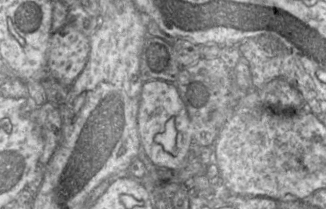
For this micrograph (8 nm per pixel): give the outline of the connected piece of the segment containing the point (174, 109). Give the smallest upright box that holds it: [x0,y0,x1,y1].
[137,80,192,170]

